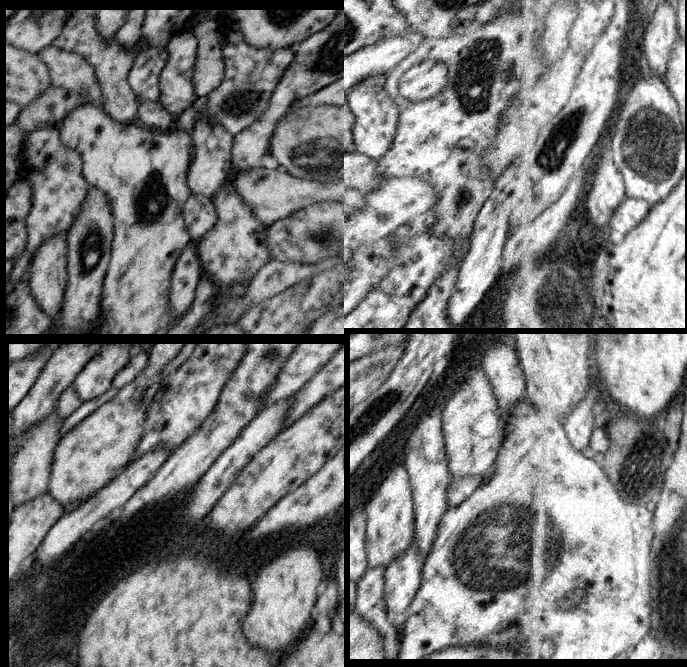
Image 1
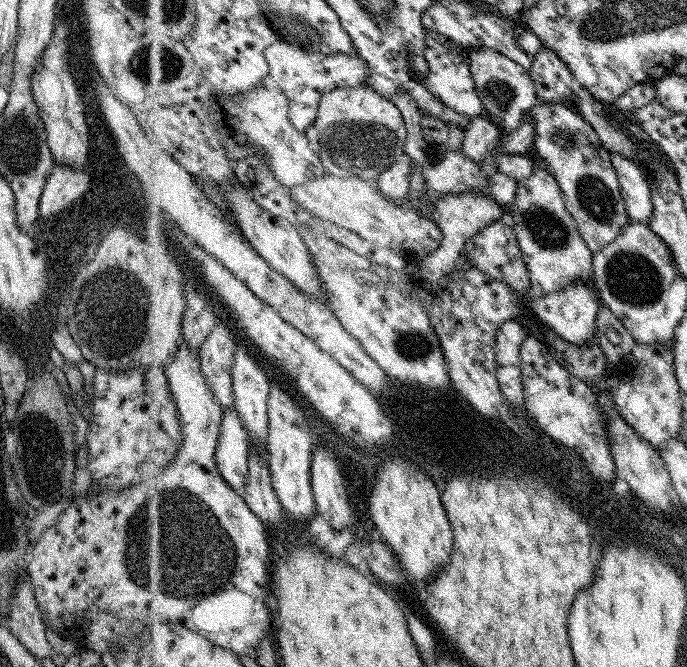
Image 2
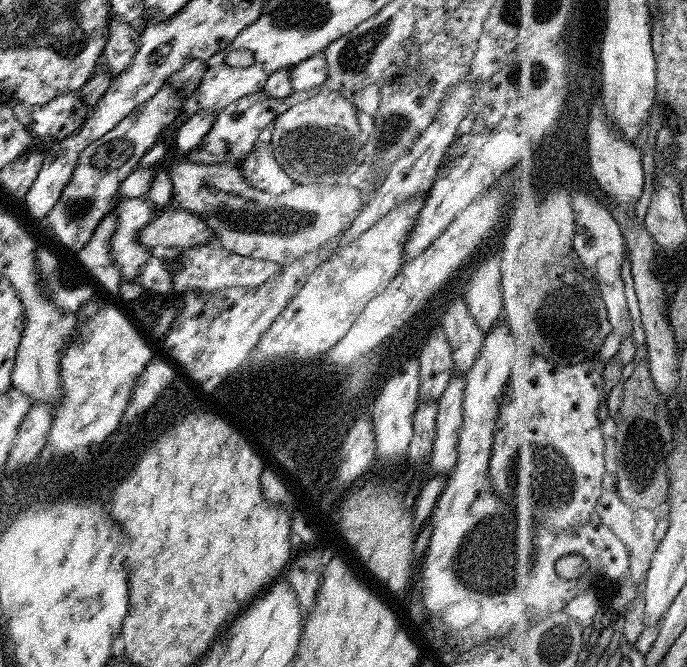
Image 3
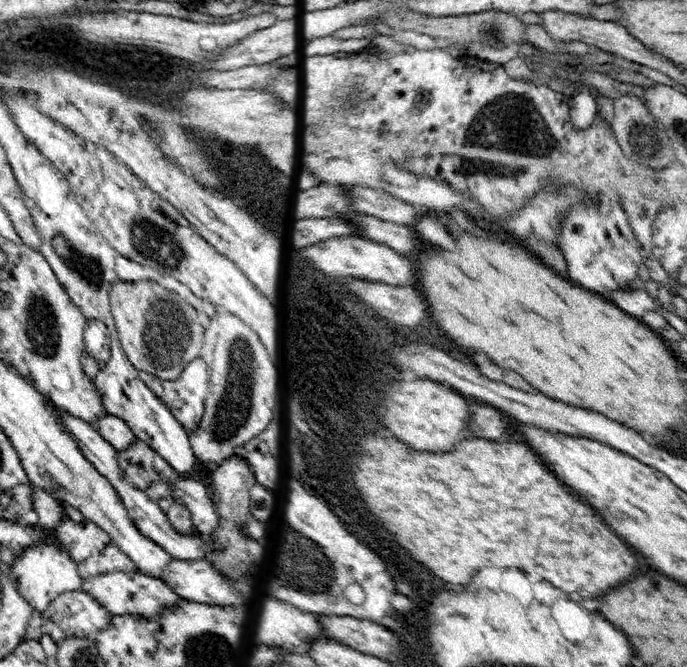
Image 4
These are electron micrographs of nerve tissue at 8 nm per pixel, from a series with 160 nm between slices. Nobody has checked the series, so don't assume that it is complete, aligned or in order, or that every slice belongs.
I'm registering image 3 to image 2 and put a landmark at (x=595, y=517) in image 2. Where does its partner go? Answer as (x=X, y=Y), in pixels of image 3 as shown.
(x=102, y=508)

